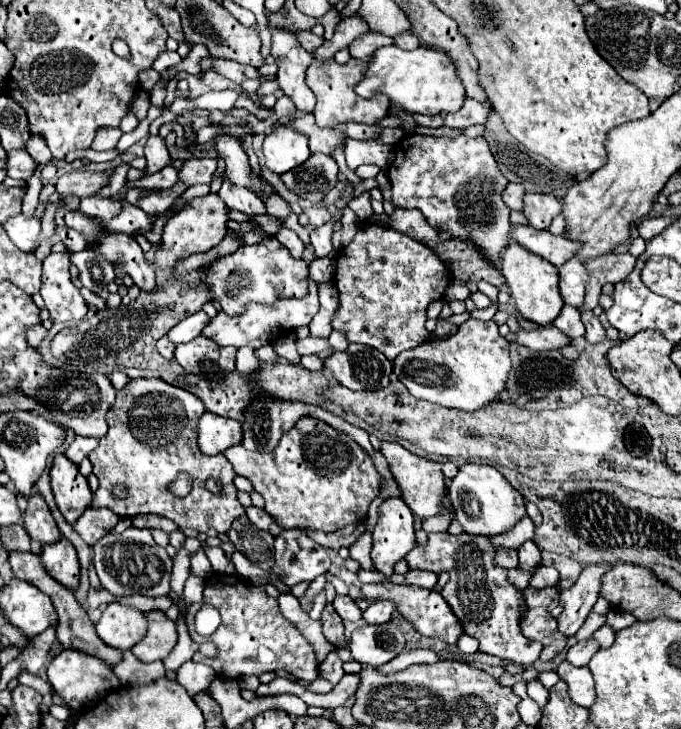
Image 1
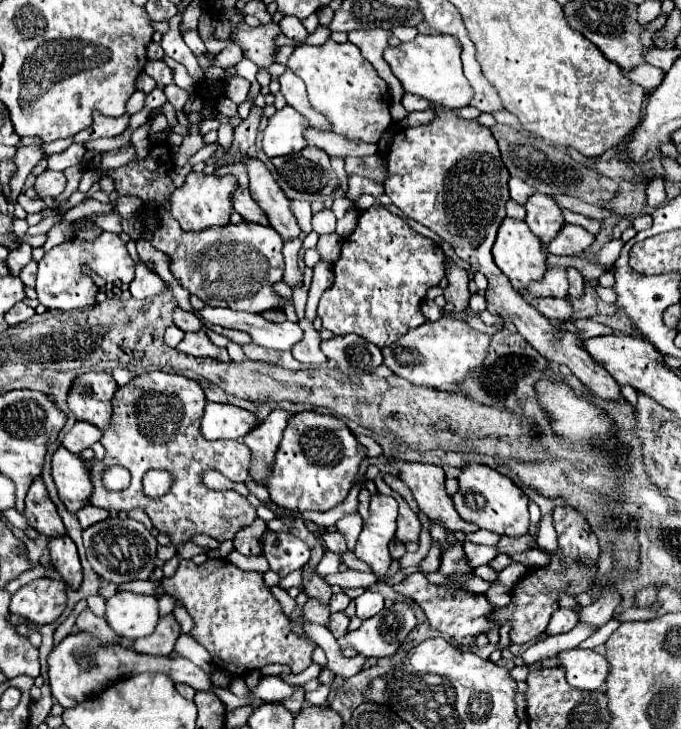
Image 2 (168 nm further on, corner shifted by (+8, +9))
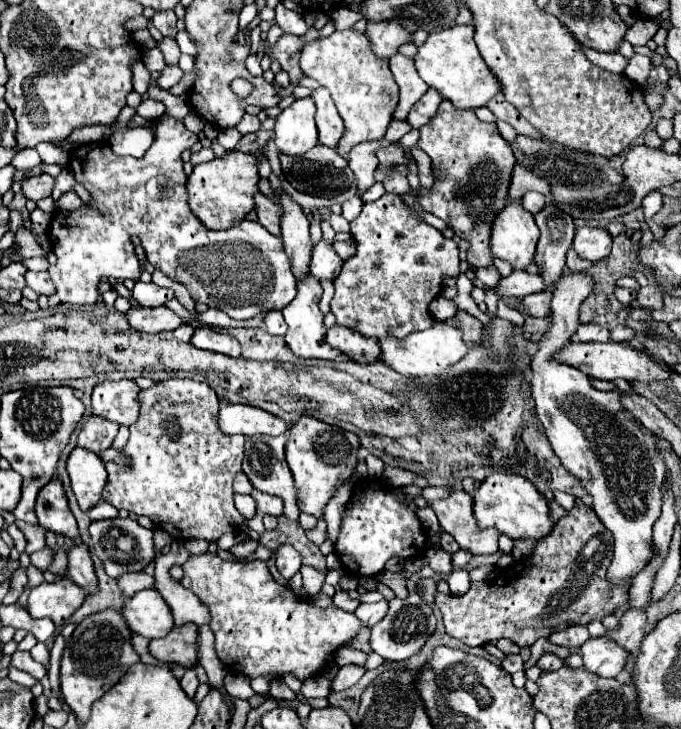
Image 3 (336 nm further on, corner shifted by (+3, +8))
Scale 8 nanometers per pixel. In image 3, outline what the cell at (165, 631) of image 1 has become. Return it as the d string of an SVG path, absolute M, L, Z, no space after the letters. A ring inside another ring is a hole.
M194 624L176 626L172 634L152 640L150 654L162 662L176 662L184 668L194 668L198 664L198 628Z

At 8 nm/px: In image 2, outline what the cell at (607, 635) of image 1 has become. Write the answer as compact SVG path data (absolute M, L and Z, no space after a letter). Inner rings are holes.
M611 619L609 623L605 623L603 627L599 627L589 639L585 639L579 647L583 649L589 649L589 647L597 647L597 645L603 645L609 637L611 637L611 633L615 631L619 627L619 621L617 619Z

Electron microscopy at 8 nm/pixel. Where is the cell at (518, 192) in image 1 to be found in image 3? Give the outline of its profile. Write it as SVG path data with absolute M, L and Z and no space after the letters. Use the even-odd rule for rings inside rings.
M526 192L524 198L522 198L522 204L528 212L532 214L538 214L544 206L546 206L546 198L540 194L540 192Z

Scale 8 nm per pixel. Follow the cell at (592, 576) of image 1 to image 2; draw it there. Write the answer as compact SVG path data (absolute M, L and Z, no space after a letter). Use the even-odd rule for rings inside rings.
M559 609L553 613L551 623L547 627L549 635L559 635L559 633L567 633L571 631L575 625L579 623L579 615L575 609Z

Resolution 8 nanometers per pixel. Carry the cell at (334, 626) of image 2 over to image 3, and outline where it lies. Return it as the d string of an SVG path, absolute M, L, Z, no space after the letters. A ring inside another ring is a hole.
M206 552L200 556L190 556L182 568L184 568L184 578L180 580L182 586L192 590L200 598L200 602L208 606L212 614L210 628L216 636L218 658L230 672L244 674L250 680L258 676L274 674L276 678L282 678L284 674L292 674L300 682L304 682L324 672L324 668L332 662L334 652L340 646L350 644L350 640L362 628L360 620L354 614L340 610L334 604L328 608L320 608L308 598L298 600L298 596L288 586L282 586L272 578L264 560L254 560L244 564L238 560L222 560L220 556Z

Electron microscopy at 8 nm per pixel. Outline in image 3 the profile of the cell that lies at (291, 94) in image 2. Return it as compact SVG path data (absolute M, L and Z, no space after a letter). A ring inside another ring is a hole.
M318 88L318 90L314 90L312 98L318 108L316 110L316 126L318 126L318 134L320 134L320 144L336 148L344 134L344 122L332 102L332 96L328 94L328 90Z

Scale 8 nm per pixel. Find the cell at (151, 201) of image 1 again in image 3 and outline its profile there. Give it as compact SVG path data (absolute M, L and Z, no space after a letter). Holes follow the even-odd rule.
M226 128L226 130L220 130L218 144L222 144L224 150L234 150L238 146L240 138L242 138L242 134L236 128Z

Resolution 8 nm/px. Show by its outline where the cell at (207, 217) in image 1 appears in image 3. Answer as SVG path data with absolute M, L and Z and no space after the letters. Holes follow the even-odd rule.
M228 150L222 158L194 166L186 188L190 196L190 208L202 220L202 224L206 224L210 230L226 230L246 218L246 214L254 208L254 194L258 192L258 164L260 160L254 154Z

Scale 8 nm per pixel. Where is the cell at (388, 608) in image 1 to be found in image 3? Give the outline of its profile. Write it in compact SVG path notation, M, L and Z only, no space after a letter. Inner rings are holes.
M380 600L376 604L360 604L356 608L356 616L358 620L366 626L366 628L372 628L376 622L380 622L388 612L388 602L386 600Z

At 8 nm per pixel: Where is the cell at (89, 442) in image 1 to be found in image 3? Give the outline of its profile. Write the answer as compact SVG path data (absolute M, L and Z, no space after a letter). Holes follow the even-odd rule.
M90 416L84 422L82 432L78 434L78 446L98 454L112 446L116 434L118 434L116 422L108 422L106 418L100 418L100 416Z

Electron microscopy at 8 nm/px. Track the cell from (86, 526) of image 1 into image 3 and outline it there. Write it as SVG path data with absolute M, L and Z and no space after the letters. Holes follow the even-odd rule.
M100 500L92 510L88 510L88 516L92 520L104 520L104 518L118 518L118 510L112 508L108 502Z

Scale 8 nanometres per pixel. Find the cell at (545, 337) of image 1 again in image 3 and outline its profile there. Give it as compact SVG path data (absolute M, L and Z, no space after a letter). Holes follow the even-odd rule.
M622 324L616 326L616 328L612 328L610 332L612 332L612 340L614 340L614 342L630 342L630 340L634 338L634 334L636 334L632 328L622 326Z

